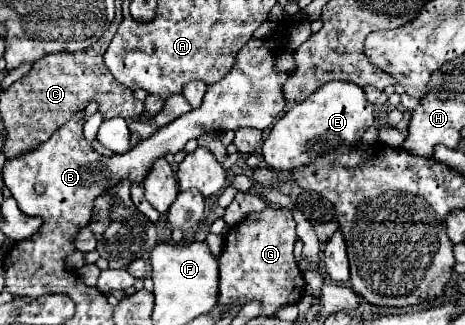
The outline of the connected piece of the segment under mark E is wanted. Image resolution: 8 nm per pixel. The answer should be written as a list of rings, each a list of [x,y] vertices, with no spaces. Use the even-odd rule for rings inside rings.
[[[334,81],[326,87],[320,87],[306,101],[290,105],[284,117],[280,117],[276,125],[266,133],[262,143],[262,155],[272,169],[290,171],[296,165],[314,161],[332,145],[356,145],[362,139],[364,131],[372,125],[374,105],[368,103],[364,89],[356,83]]]

